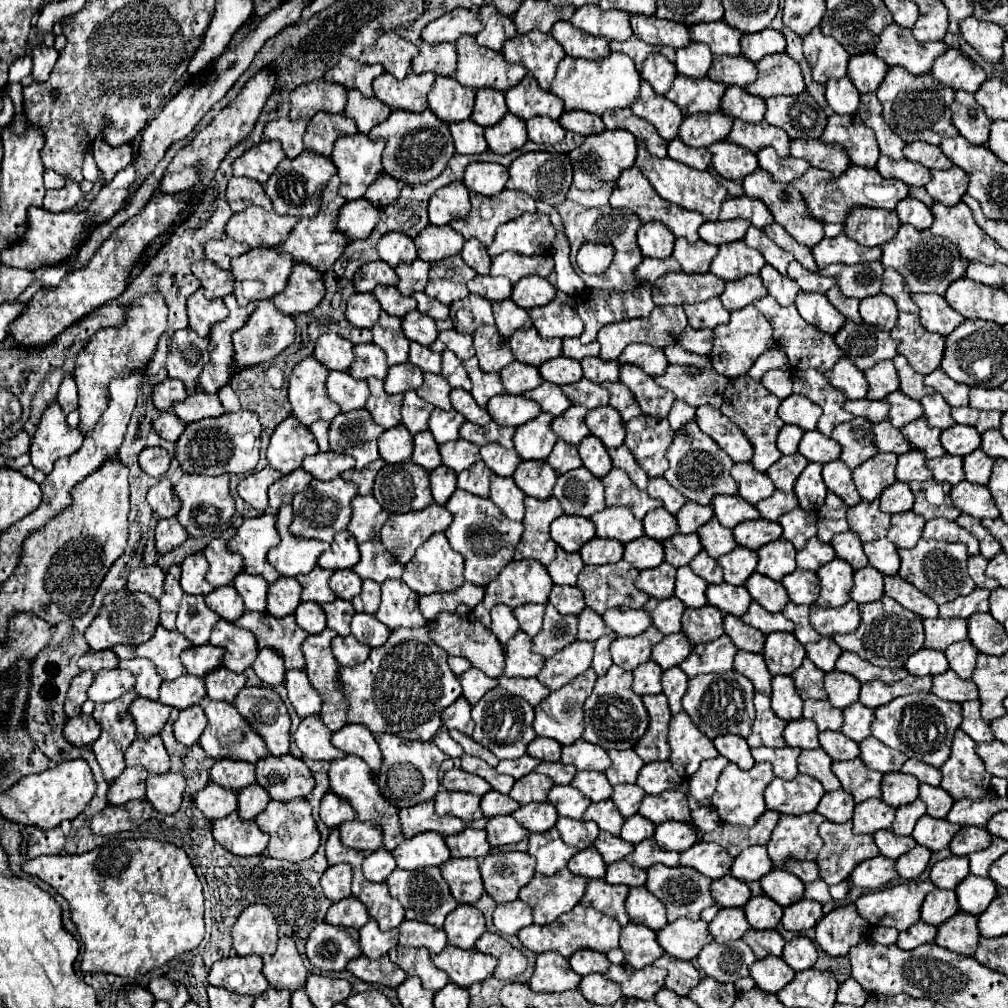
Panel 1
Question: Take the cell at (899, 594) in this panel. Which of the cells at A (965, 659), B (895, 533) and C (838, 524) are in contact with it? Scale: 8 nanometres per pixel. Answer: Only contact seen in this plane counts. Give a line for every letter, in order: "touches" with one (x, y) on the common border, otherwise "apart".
A: apart
B: apart
C: apart

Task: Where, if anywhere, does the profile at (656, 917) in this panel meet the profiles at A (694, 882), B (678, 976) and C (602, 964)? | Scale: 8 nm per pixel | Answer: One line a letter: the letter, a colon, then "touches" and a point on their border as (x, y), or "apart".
A: touches (659, 899)
B: apart
C: apart

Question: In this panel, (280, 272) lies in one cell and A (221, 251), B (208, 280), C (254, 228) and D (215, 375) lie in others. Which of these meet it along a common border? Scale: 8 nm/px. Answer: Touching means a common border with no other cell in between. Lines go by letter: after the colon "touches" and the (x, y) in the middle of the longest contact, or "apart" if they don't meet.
A: touches (237, 256)
B: touches (234, 280)
C: touches (263, 246)
D: touches (241, 304)

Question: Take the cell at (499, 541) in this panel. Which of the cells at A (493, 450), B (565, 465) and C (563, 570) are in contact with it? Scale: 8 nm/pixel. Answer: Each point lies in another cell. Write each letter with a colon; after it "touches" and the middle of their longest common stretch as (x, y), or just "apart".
A: apart
B: apart
C: apart

